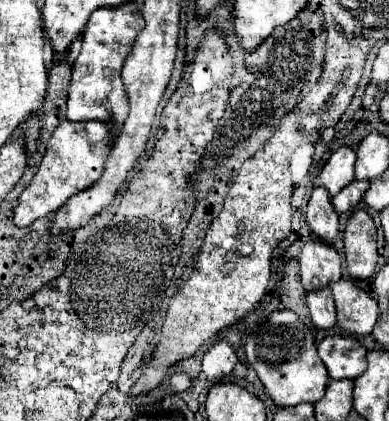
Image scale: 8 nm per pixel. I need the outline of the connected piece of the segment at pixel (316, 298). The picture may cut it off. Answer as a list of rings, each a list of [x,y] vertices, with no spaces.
[[[330,288],[308,292],[306,300],[308,300],[310,318],[316,328],[328,330],[336,324],[336,308],[334,308],[334,298],[332,298]]]

